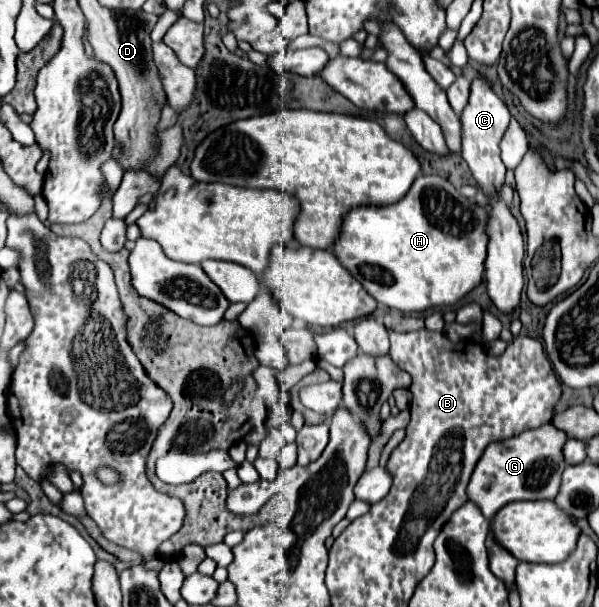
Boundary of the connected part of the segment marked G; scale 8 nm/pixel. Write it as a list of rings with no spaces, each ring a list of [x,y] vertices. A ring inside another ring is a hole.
[[[546,423],[538,429],[520,433],[518,437],[490,443],[468,483],[468,499],[480,507],[488,521],[498,513],[498,509],[512,501],[554,499],[560,487],[560,475],[566,469],[562,457],[562,445],[566,439],[564,431],[556,429],[552,423]]]

